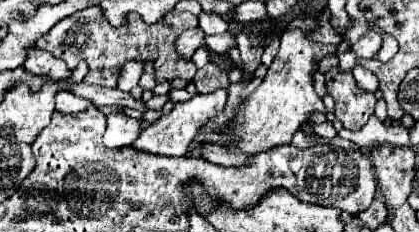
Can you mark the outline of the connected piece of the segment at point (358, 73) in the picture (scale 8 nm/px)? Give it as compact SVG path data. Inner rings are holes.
M354 66L352 74L354 74L354 78L356 78L356 84L358 84L364 92L376 92L376 90L378 90L378 80L376 80L376 76L374 76L372 72L364 70L362 66Z

